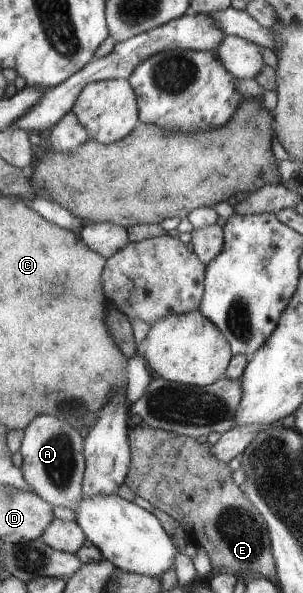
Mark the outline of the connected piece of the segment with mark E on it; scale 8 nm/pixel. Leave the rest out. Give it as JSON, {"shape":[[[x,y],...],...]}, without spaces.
{"shape":[[[143,421],[133,424],[127,437],[133,463],[125,484],[184,526],[190,539],[207,552],[215,571],[239,577],[251,572],[278,575],[263,515],[231,481],[229,462],[211,455],[210,443],[197,443],[195,438],[155,429]]]}

